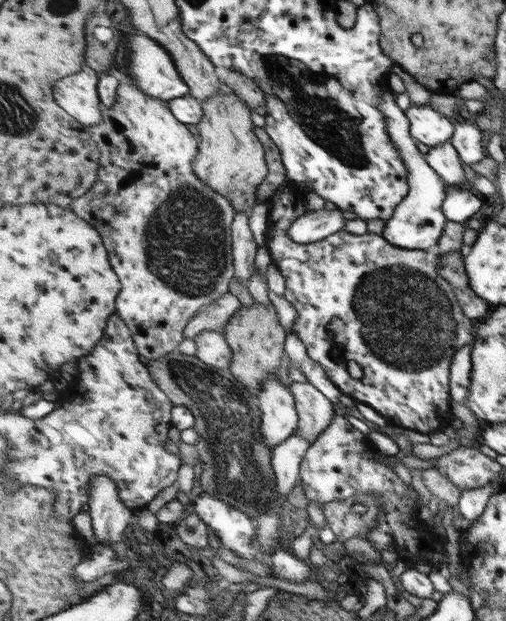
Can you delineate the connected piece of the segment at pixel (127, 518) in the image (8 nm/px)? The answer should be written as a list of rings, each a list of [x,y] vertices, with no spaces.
[[[98,475],[91,485],[91,510],[94,517],[96,544],[113,545],[125,540],[125,531],[137,517],[121,498],[117,482],[108,475]]]

